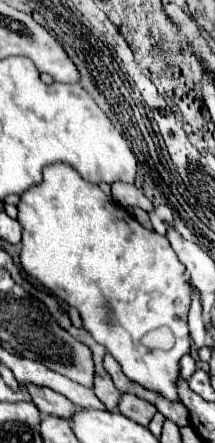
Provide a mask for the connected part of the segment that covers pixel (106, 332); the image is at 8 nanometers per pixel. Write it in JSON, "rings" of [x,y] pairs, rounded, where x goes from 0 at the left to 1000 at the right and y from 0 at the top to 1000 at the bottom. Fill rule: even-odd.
{"rings":[[[312,370],[219,375],[200,384],[191,415],[116,429],[79,470],[79,497],[107,510],[107,560],[88,573],[107,609],[135,623],[172,628],[302,686],[367,700],[386,718],[386,740],[414,745],[433,763],[498,786],[498,795],[563,822],[591,853],[647,862],[693,880],[749,885],[786,903],[833,903],[814,876],[833,808],[870,799],[888,781],[888,758],[870,740],[879,646],[851,628],[860,600],[833,591],[786,542],[730,524],[665,515],[572,465],[553,465],[516,442],[479,438],[460,420],[395,411]],[[749,736],[777,736],[805,749],[805,786],[684,786],[656,772],[665,758]]]}

